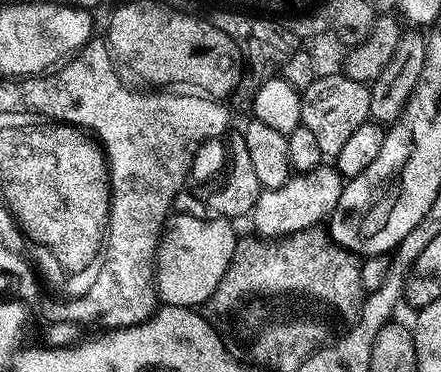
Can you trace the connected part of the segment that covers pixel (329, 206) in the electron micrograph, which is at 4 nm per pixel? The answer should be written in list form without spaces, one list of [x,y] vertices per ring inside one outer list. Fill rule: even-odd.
[[[323,165],[295,174],[280,189],[262,190],[256,205],[251,209],[248,222],[254,226],[253,234],[266,241],[277,241],[287,235],[295,235],[319,226],[336,209],[344,186],[343,176],[333,166]]]

